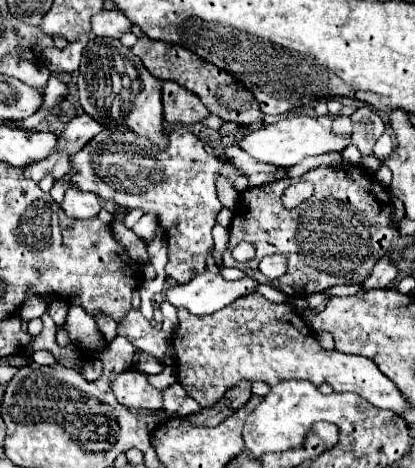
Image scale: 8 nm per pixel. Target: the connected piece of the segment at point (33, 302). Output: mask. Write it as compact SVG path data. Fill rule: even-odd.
M27 294L19 314L23 320L31 320L31 318L39 318L47 308L47 302L43 298L37 298L37 294Z

